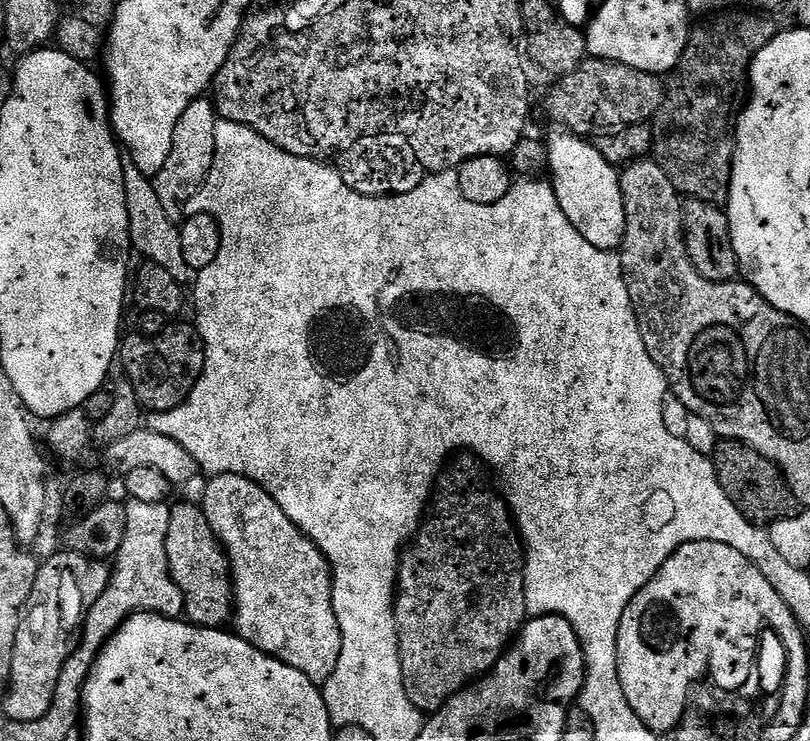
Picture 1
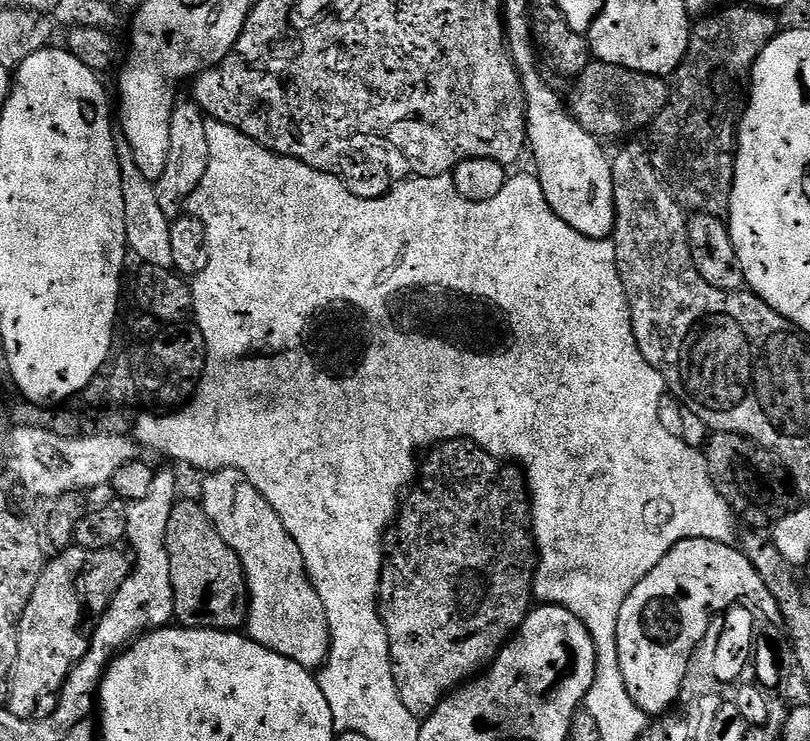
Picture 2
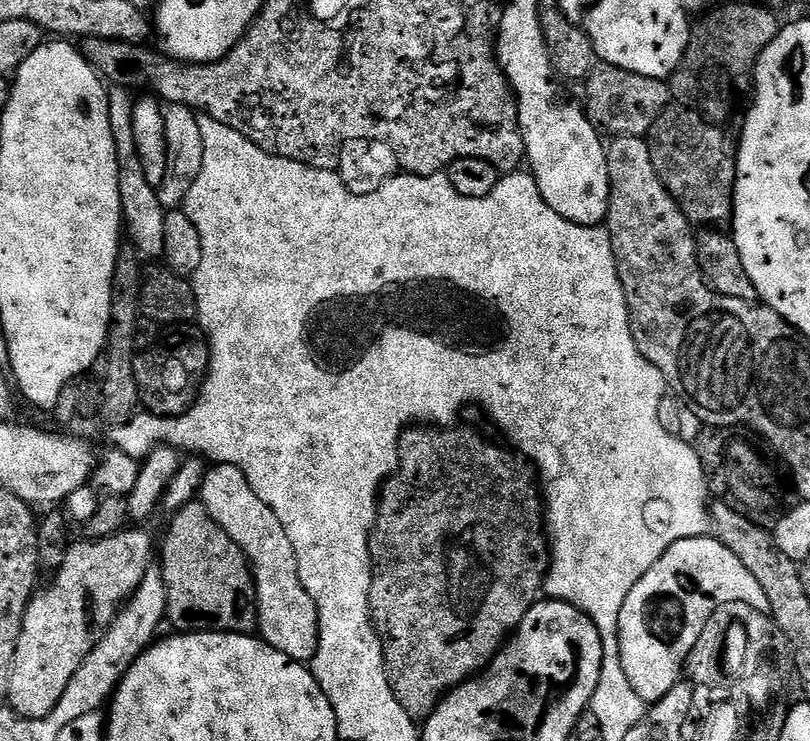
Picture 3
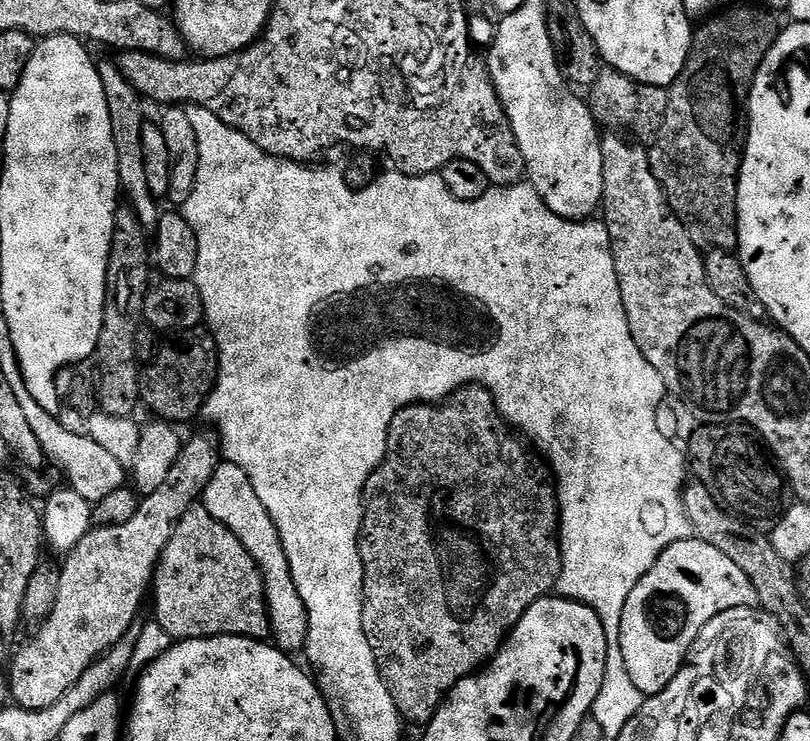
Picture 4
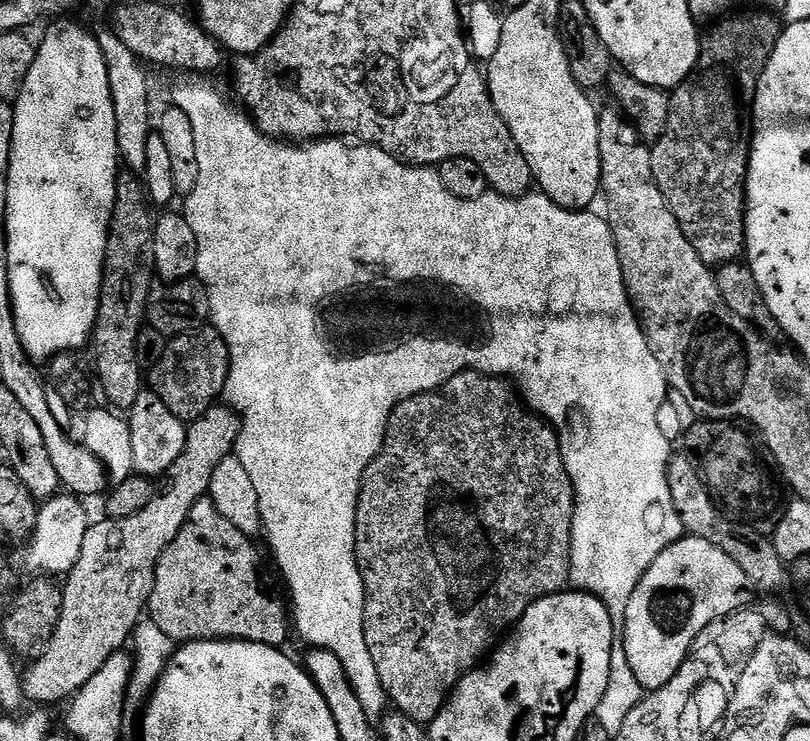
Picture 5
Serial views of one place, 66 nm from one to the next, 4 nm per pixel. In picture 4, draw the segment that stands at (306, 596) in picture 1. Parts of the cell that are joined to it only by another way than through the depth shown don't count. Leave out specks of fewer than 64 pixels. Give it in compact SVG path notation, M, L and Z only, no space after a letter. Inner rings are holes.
M222 462L210 478L210 486L206 486L202 497L202 507L218 522L222 522L246 546L246 550L260 565L264 575L264 597L268 599L268 618L272 622L271 635L275 647L289 653L303 649L308 643L308 611L296 589L292 571L288 565L288 556L284 553L284 543L280 540L280 532L276 529L272 515L262 506L246 470L237 464Z

